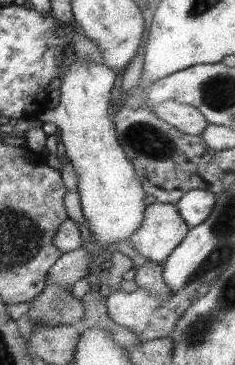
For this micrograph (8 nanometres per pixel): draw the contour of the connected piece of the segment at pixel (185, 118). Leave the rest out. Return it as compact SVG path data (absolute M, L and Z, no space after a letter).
M167 100L158 106L153 106L150 110L160 120L186 134L202 135L209 126L206 118L197 108L180 104L175 100Z

